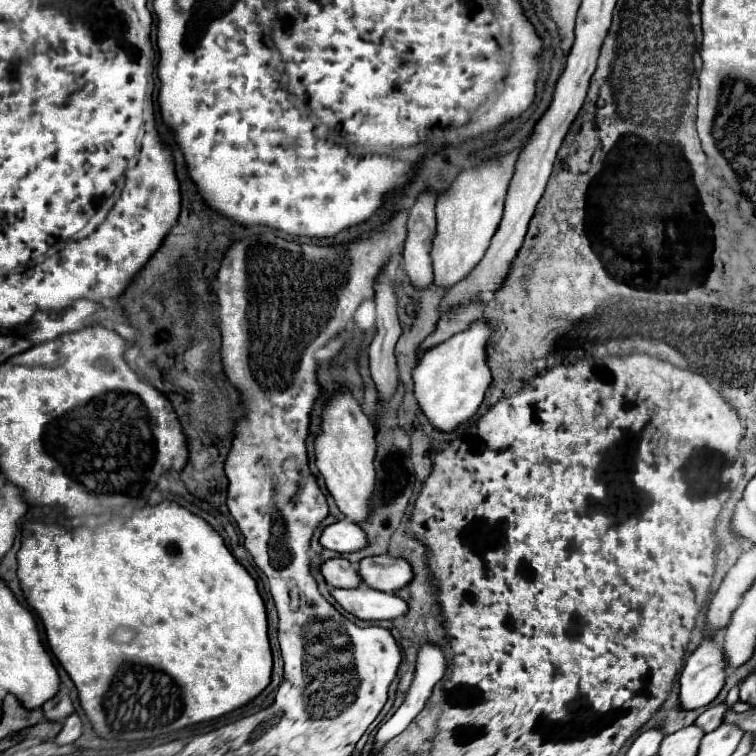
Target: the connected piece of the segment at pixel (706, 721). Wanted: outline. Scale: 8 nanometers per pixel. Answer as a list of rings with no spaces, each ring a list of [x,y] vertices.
[[[721,702],[721,704],[717,704],[717,706],[711,706],[709,710],[705,710],[705,712],[695,720],[695,724],[701,726],[705,732],[711,732],[711,730],[715,730],[715,728],[723,722],[725,710],[727,710],[725,702]]]

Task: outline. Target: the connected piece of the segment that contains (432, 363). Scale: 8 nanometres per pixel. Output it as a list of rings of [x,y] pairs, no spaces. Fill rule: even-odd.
[[[479,318],[473,322],[473,326],[469,326],[469,330],[463,330],[447,342],[425,350],[413,370],[415,398],[431,424],[443,432],[451,432],[455,426],[469,420],[477,412],[483,394],[491,384],[491,372],[485,354],[489,334],[493,334],[493,328],[485,322],[485,318]]]

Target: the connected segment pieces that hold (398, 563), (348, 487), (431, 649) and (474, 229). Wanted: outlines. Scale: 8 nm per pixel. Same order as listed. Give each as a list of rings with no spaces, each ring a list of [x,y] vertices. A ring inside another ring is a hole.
[[[371,556],[359,562],[359,574],[363,582],[381,592],[397,592],[413,580],[413,568],[405,558]]]
[[[349,390],[337,392],[323,410],[321,434],[315,440],[315,458],[337,508],[355,524],[361,524],[365,518],[369,518],[373,486],[377,480],[373,466],[375,450],[375,426],[363,414],[359,402],[351,396]]]
[[[425,642],[417,652],[417,664],[415,664],[415,678],[413,684],[405,696],[405,702],[399,706],[399,710],[379,728],[375,736],[375,750],[385,746],[391,738],[401,734],[411,720],[425,708],[427,700],[433,694],[435,684],[443,678],[447,668],[445,652],[435,642]]]
[[[513,150],[501,160],[491,160],[473,170],[463,170],[453,186],[437,198],[437,234],[433,240],[431,260],[435,286],[451,288],[477,266],[501,222],[503,200],[509,180],[515,170],[519,150]]]

